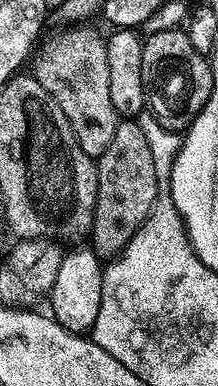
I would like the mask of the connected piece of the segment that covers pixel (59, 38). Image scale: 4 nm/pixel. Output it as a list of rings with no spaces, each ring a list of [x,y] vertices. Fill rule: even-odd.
[[[77,22],[59,27],[62,29],[50,37],[47,35],[32,53],[32,74],[54,99],[56,106],[64,110],[64,118],[68,118],[68,126],[80,150],[97,158],[108,150],[120,117],[112,106],[112,93],[108,91],[106,36],[90,26],[86,22]]]

